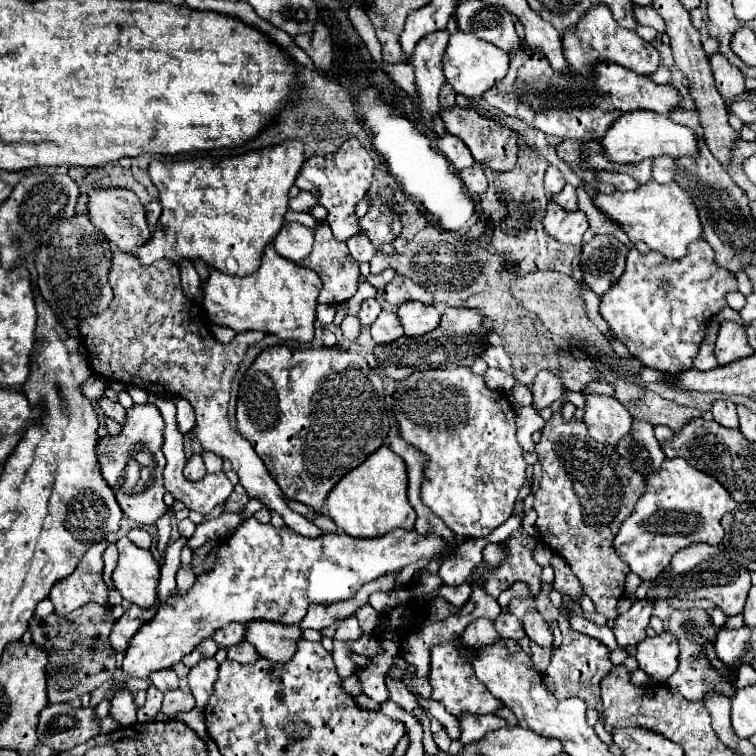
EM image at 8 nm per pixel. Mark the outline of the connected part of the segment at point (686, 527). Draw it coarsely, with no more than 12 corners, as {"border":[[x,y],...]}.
{"border":[[667,458],[615,536],[655,580],[681,548],[721,544],[735,500]]}

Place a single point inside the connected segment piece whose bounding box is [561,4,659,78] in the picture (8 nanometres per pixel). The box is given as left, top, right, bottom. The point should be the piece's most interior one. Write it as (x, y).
(597, 36)

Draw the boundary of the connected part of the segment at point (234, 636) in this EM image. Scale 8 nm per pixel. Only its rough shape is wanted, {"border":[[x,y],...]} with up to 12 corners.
{"border":[[229,624],[213,636],[221,648],[245,640],[245,626]]}

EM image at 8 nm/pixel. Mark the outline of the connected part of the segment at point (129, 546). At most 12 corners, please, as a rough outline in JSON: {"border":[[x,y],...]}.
{"border":[[129,538],[117,548],[115,588],[153,608],[161,574],[149,550]]}

